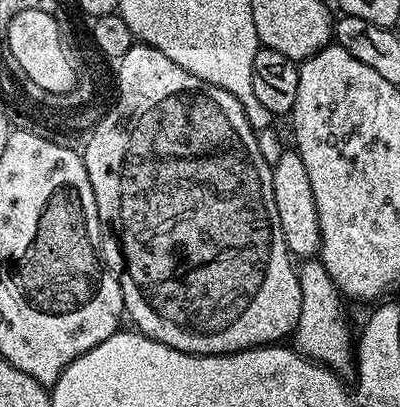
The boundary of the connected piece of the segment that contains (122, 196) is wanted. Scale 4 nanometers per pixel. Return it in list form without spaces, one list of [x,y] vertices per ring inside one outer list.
[[[132,43],[129,51],[117,62],[119,69],[119,98],[115,106],[95,125],[95,130],[87,137],[87,146],[82,146],[81,156],[85,171],[89,171],[89,183],[93,183],[93,199],[97,199],[100,222],[111,224],[113,232],[119,236],[123,248],[123,261],[127,264],[127,274],[122,274],[123,307],[134,328],[165,347],[185,351],[193,355],[225,355],[246,349],[256,349],[258,345],[273,345],[290,338],[301,319],[301,283],[296,262],[287,250],[285,235],[281,235],[281,218],[277,216],[277,199],[273,199],[272,162],[267,161],[259,146],[257,131],[249,123],[243,104],[229,91],[197,79],[185,67],[177,67],[169,55],[161,55],[152,45]]]

